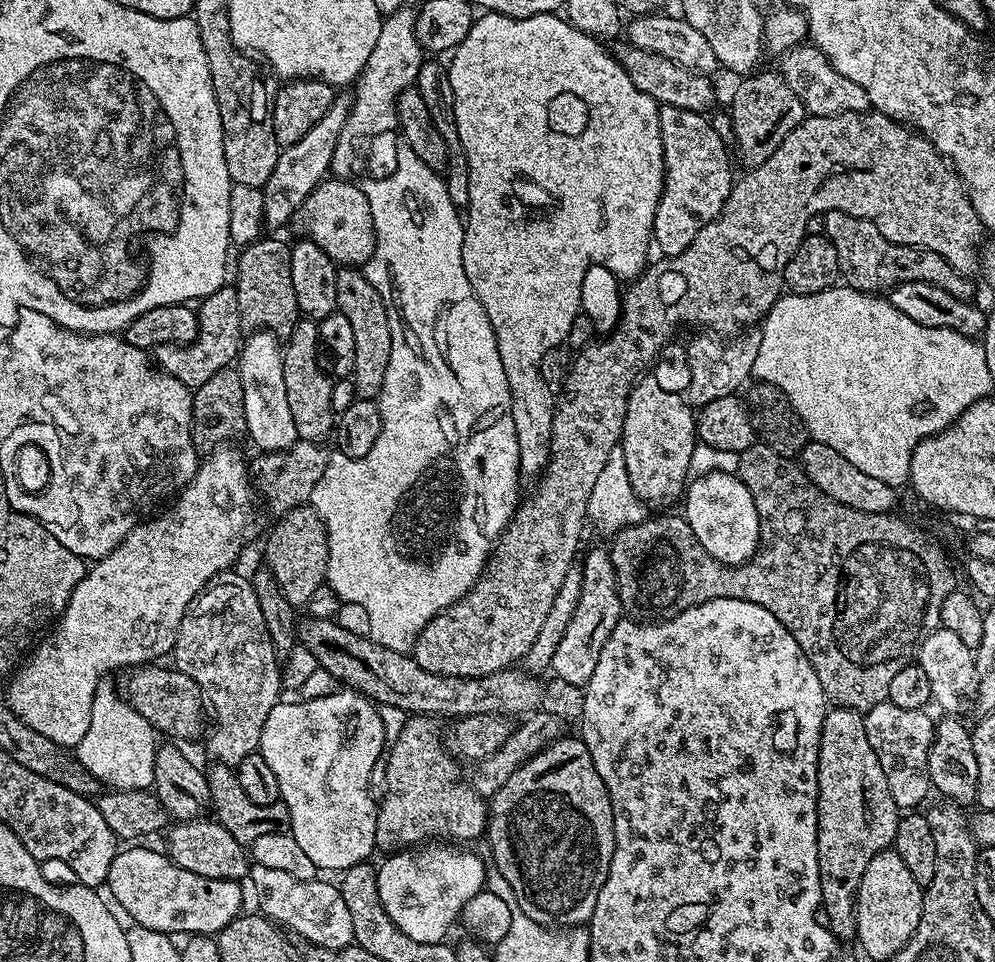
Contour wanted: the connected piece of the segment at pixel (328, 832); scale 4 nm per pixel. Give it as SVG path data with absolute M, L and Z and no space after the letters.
M348 686L326 694L326 698L314 698L313 700L296 702L293 708L284 703L278 702L274 706L274 710L270 710L270 718L266 718L266 726L262 726L262 738L260 739L258 750L262 754L262 758L266 758L266 763L270 766L270 770L274 770L274 774L278 778L278 790L280 791L282 803L288 807L290 835L294 838L294 842L298 842L298 846L310 857L310 862L314 862L316 869L324 871L325 868L328 872L342 874L347 868L352 868L355 864L365 863L369 859L368 855L377 851L376 814L378 800L377 797L368 796L368 787L373 787L372 772L375 770L376 764L381 763L386 752L383 722L382 718L379 717L380 709L363 693Z

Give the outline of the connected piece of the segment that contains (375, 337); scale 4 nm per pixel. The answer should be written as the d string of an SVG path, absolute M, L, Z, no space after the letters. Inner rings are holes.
M337 267L338 274L338 302L336 307L350 322L354 334L354 370L350 379L354 382L357 400L376 400L382 390L382 382L386 382L386 366L390 366L390 318L386 314L386 302L382 302L382 294L370 286L359 267Z

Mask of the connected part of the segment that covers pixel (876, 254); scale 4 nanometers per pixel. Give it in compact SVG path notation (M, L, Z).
M830 210L822 217L823 235L838 250L840 275L843 283L855 286L861 292L884 294L902 282L930 282L954 298L971 301L972 283L969 277L956 272L937 252L925 248L915 248L909 244L890 242L869 220L859 220L857 216L846 214L842 210Z

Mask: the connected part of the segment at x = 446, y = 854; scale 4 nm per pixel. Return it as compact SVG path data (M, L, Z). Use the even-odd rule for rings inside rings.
M425 842L411 848L401 848L399 852L391 853L384 865L376 868L378 882L378 898L390 914L394 926L406 934L414 942L423 944L439 944L445 939L448 927L461 919L461 912L468 902L486 888L486 871L484 860L467 852L467 847L456 842Z

